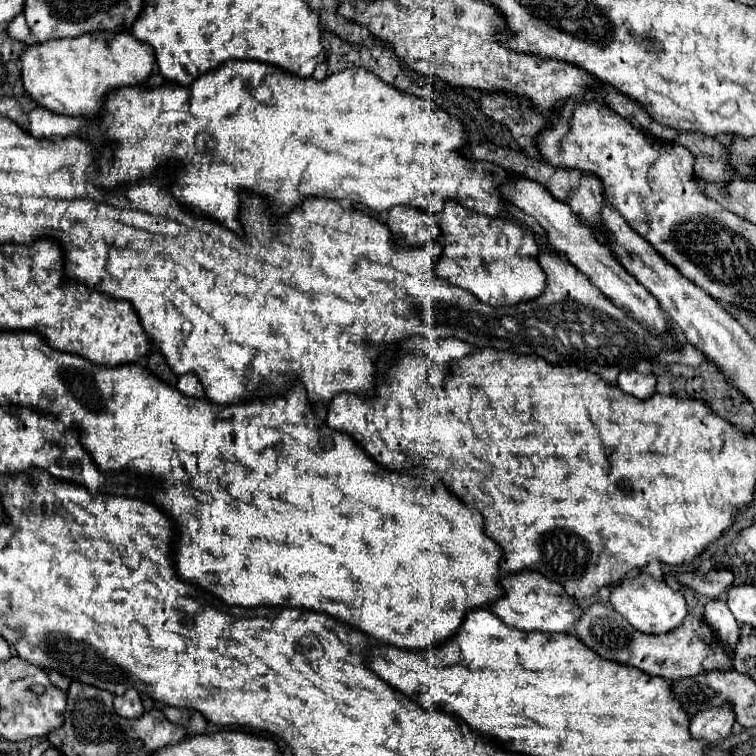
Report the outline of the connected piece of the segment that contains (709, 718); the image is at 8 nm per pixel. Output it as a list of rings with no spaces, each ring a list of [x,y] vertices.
[[[725,701],[723,705],[719,705],[717,709],[705,709],[701,713],[697,713],[691,719],[689,731],[695,739],[705,739],[707,743],[715,743],[725,739],[731,733],[731,727],[735,723],[735,713],[733,713],[733,705],[729,701]]]

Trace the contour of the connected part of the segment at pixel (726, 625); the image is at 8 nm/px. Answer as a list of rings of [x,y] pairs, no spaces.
[[[713,599],[705,605],[705,621],[709,621],[709,625],[717,633],[719,641],[725,643],[725,647],[735,647],[739,639],[739,625],[723,599]]]

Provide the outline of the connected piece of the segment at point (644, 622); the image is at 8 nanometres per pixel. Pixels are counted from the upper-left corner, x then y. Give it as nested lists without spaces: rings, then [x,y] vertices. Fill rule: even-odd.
[[[639,573],[635,577],[625,577],[609,589],[609,601],[635,629],[643,633],[667,633],[683,623],[687,615],[687,603],[681,591],[671,589],[663,579],[655,579],[647,573]]]

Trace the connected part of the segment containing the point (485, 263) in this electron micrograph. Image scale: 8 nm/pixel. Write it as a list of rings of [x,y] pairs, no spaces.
[[[447,201],[441,231],[445,237],[443,257],[435,265],[437,273],[473,293],[481,303],[493,307],[519,305],[545,291],[545,273],[539,265],[539,247],[533,235],[511,219],[479,215],[457,201]]]

